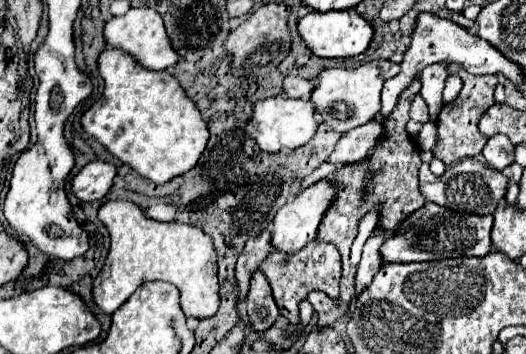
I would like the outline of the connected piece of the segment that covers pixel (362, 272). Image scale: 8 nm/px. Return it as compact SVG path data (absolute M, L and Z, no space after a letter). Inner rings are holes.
M383 235L371 237L371 239L367 239L367 243L363 247L363 257L361 257L361 263L357 265L357 275L355 275L355 291L357 291L357 295L373 281L373 275L383 265L381 257L377 257L377 247L381 245L383 239L385 239Z

